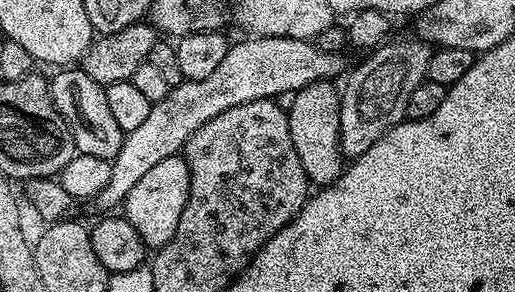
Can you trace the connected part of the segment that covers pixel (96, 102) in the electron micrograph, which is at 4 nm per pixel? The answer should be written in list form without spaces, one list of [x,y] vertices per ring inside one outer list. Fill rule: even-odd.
[[[59,69],[55,76],[50,76],[49,86],[51,100],[61,113],[65,125],[75,142],[76,152],[89,157],[101,157],[113,160],[123,144],[125,132],[121,125],[117,125],[112,111],[109,110],[109,101],[105,101],[104,84],[93,81],[82,69]]]

